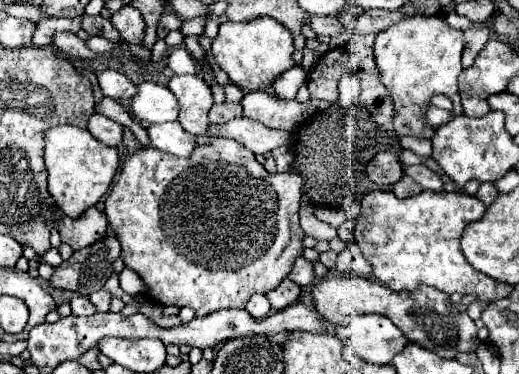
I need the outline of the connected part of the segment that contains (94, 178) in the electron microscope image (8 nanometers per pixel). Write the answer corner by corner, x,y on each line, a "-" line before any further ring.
60,125
56,129
48,129
44,149
44,161
48,169
48,191
56,199
56,205
72,219
82,217
82,213
94,207
100,197
108,191
116,171
118,171
118,149
106,147
98,139
90,135
90,131

